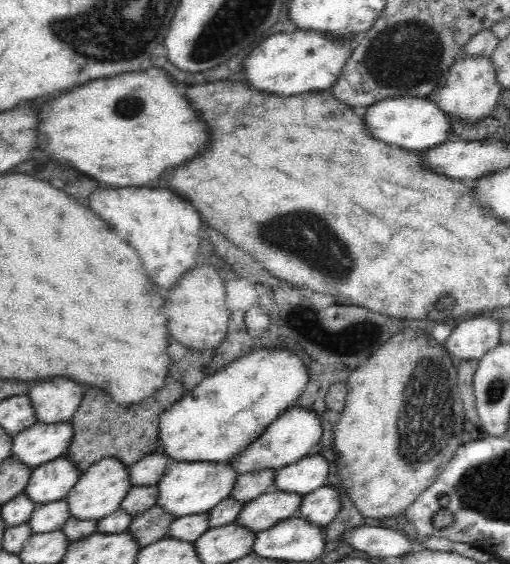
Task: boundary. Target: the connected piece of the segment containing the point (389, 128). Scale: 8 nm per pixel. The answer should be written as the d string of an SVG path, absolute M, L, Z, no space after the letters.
M411 96L401 98L388 98L374 102L365 107L365 113L361 116L365 131L389 146L397 146L406 151L421 151L444 143L449 137L452 125L445 113L437 109L437 105L427 97Z

